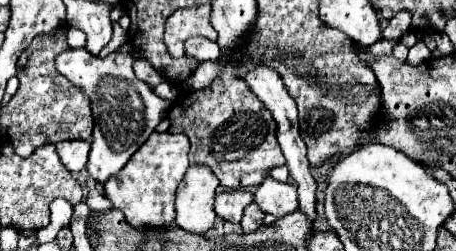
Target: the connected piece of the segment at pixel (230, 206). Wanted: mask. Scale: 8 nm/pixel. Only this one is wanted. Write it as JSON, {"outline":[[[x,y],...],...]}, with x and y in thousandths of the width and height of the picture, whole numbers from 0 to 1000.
{"outline":[[[485,761],[471,785],[471,849],[507,888],[524,888],[533,865],[533,833],[555,809],[555,777],[542,761]]]}

